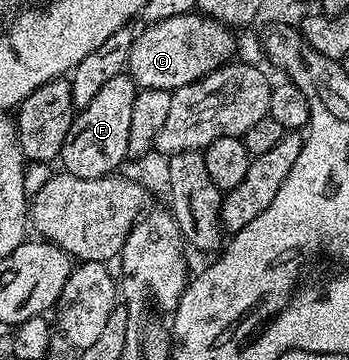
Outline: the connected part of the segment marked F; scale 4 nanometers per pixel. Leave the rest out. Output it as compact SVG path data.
M118 72L107 79L87 105L76 111L59 159L60 165L65 165L64 173L80 178L104 178L116 171L113 169L129 154L131 108L135 106L138 89L128 73Z

